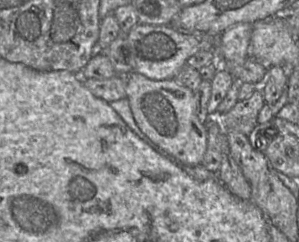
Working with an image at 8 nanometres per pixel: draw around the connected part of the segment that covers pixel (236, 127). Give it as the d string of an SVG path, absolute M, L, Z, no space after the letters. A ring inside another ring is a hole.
M258 87L251 96L238 101L227 113L219 116L218 120L223 129L238 131L248 136L258 124L258 114L265 103L263 93Z

